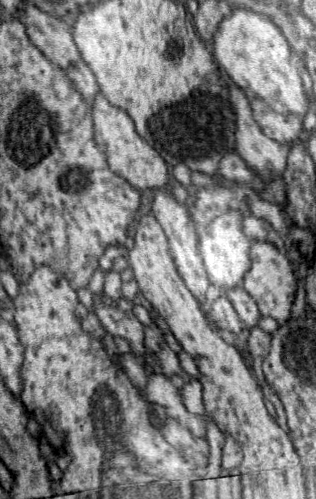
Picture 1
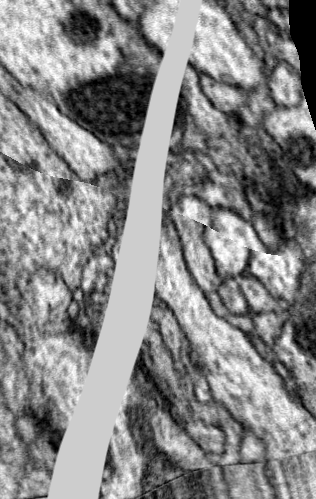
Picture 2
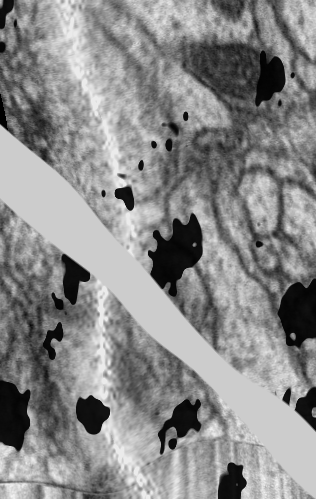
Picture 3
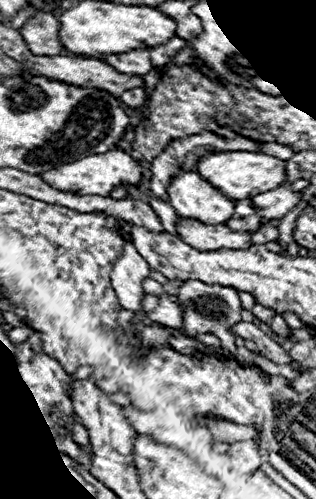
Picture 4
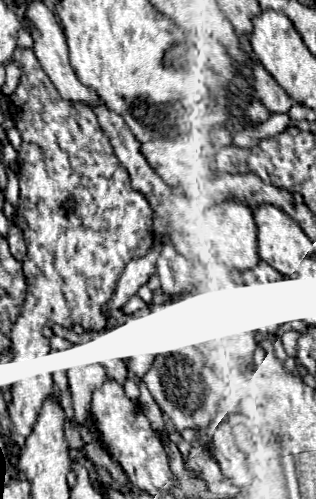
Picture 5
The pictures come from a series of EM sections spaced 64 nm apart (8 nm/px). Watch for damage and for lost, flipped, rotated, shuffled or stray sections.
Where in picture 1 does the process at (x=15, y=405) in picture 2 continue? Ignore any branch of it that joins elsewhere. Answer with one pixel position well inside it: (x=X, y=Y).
(x=6, y=339)

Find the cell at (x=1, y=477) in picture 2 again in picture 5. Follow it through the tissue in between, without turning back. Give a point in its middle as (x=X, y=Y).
(x=45, y=458)

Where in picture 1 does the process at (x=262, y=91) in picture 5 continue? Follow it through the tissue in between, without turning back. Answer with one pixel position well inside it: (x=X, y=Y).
(x=284, y=129)

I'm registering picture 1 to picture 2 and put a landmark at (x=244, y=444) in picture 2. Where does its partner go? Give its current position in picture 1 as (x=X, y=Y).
(x=225, y=458)

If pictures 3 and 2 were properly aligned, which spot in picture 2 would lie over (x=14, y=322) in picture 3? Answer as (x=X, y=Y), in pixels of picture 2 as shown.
(x=7, y=343)

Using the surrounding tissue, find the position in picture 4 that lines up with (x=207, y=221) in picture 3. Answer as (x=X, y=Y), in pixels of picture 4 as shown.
(x=181, y=248)

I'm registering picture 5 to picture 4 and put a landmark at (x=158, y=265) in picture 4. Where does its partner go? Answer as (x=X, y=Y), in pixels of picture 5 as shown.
(x=164, y=278)

